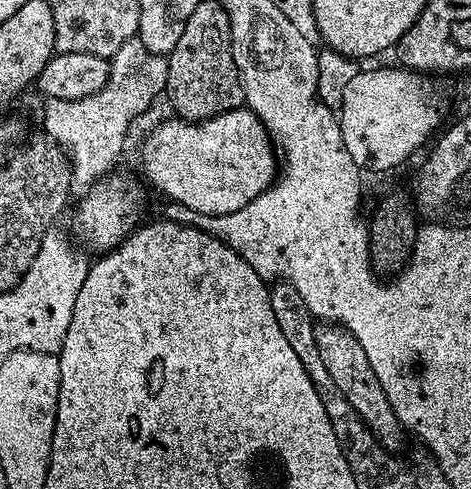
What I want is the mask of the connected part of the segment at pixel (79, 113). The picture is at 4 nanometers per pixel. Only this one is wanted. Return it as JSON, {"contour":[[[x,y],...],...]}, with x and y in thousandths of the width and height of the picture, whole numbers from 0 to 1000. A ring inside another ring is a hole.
{"contour":[[[297,78],[265,86],[236,121],[227,172],[176,204],[93,202],[96,266],[110,288],[138,311],[151,342],[151,380],[157,391],[185,393],[204,372],[217,370],[248,331],[274,256],[323,213],[344,198],[359,123],[352,112],[321,106]]]}

